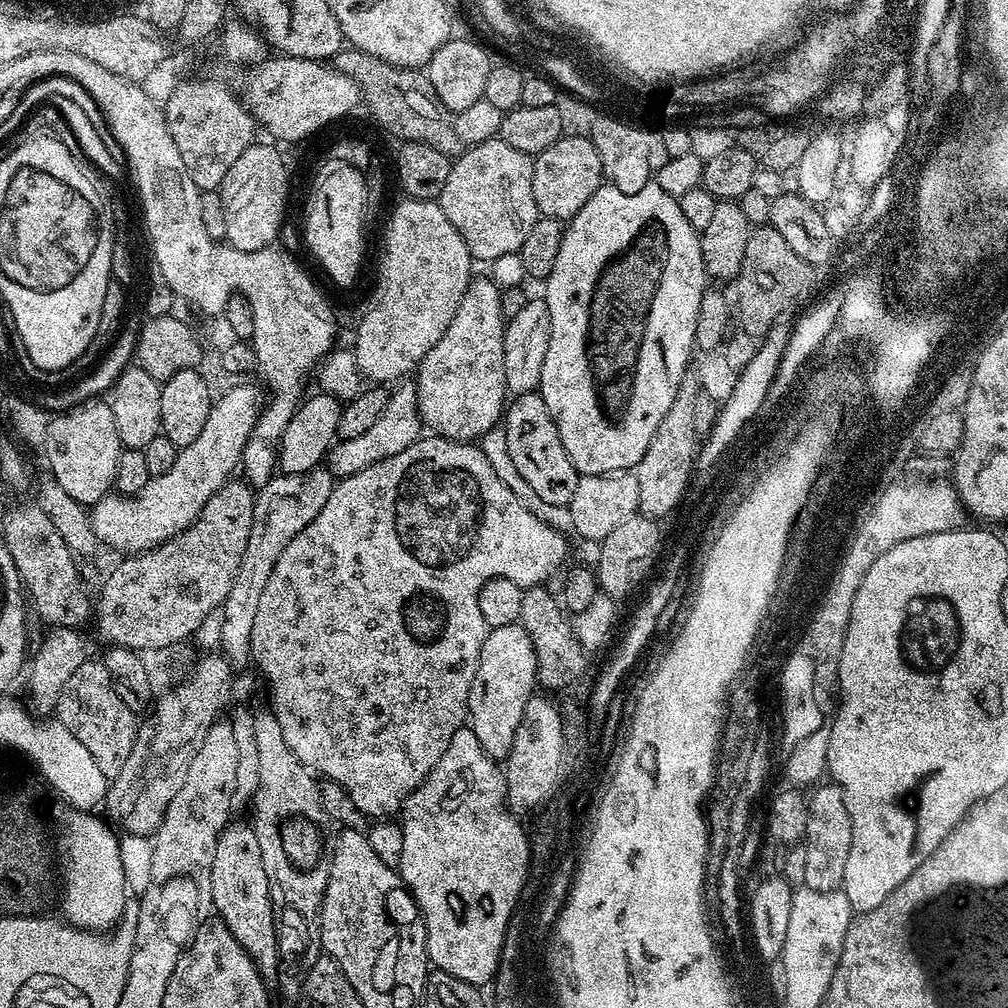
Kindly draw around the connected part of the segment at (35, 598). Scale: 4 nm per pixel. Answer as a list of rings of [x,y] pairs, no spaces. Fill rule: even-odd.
[[[30,502],[30,504],[20,504],[17,508],[12,508],[8,513],[4,516],[4,532],[2,532],[2,539],[6,542],[6,546],[10,550],[10,558],[14,558],[14,566],[18,570],[18,574],[20,575],[20,582],[23,586],[23,589],[26,591],[27,597],[30,599],[30,604],[36,607],[36,612],[41,616],[42,619],[45,620],[48,624],[53,624],[53,629],[56,630],[80,630],[85,626],[84,623],[89,623],[90,617],[94,612],[94,604],[90,599],[88,601],[88,592],[84,589],[84,584],[80,581],[80,572],[76,569],[76,563],[78,563],[77,557],[73,555],[71,549],[68,548],[66,542],[62,540],[62,535],[58,534],[58,531],[54,528],[54,524],[50,522],[49,518],[47,518],[46,514],[43,513],[43,510],[40,509],[39,505],[36,502]]]

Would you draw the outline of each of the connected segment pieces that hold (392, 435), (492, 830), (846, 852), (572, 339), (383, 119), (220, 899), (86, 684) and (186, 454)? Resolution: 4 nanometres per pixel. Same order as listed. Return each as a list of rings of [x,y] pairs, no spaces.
[[[400,382],[391,389],[386,410],[382,410],[382,418],[374,422],[374,427],[365,430],[359,438],[340,440],[333,444],[331,452],[326,457],[326,464],[336,478],[358,474],[358,470],[366,470],[366,466],[374,466],[374,462],[382,462],[382,458],[394,458],[394,454],[402,454],[406,446],[421,439],[421,436],[422,421],[416,401],[416,384]]]
[[[465,726],[458,729],[454,738],[450,738],[450,746],[446,746],[446,754],[442,754],[442,758],[438,758],[438,766],[434,766],[434,770],[430,770],[430,774],[415,788],[410,794],[410,798],[406,798],[402,809],[403,816],[404,820],[399,821],[402,830],[402,862],[398,871],[405,888],[415,898],[419,915],[422,917],[424,941],[428,947],[428,959],[431,967],[450,974],[454,978],[462,978],[462,982],[470,982],[477,986],[484,986],[484,983],[487,985],[495,977],[496,968],[499,966],[507,923],[510,922],[512,911],[520,904],[519,892],[529,883],[529,840],[527,831],[522,824],[520,828],[519,822],[516,821],[519,819],[508,807],[508,791],[504,785],[501,765],[493,760],[490,754],[486,754],[486,750],[482,750],[482,742],[478,742],[478,738],[474,738],[471,727]]]
[[[824,782],[816,790],[817,792],[813,796],[807,797],[808,813],[804,831],[806,878],[803,887],[810,890],[835,892],[843,885],[846,874],[846,858],[850,858],[850,842],[852,841],[850,814],[846,810],[846,798],[839,784]]]
[[[657,182],[642,186],[638,194],[622,194],[622,190],[617,188],[601,186],[592,195],[590,202],[586,202],[586,206],[582,206],[582,210],[578,210],[578,214],[567,221],[554,270],[550,270],[543,285],[542,299],[550,310],[552,337],[550,346],[546,346],[546,362],[542,362],[538,391],[546,402],[546,410],[550,410],[550,418],[554,418],[554,426],[558,426],[558,434],[562,438],[562,446],[566,446],[566,454],[570,454],[570,462],[581,476],[605,476],[611,472],[635,469],[642,454],[646,454],[646,446],[650,446],[658,426],[662,426],[662,420],[674,406],[682,378],[690,370],[688,359],[696,348],[696,323],[705,287],[706,273],[700,249],[700,233],[694,226],[690,226],[690,222],[686,222],[679,199],[666,194],[666,190]]]
[[[348,46],[332,57],[331,67],[337,68],[342,74],[352,77],[352,80],[359,84],[360,94],[363,103],[368,103],[368,108],[372,111],[372,116],[389,132],[392,136],[397,136],[397,141],[407,142],[417,140],[426,146],[434,146],[442,154],[449,158],[455,158],[460,155],[462,145],[458,138],[458,130],[454,130],[452,125],[452,116],[446,111],[443,104],[440,103],[438,94],[434,94],[434,86],[430,86],[427,75],[423,71],[415,68],[399,68],[390,62],[382,62],[382,58],[374,58],[365,52],[359,52],[358,49]]]
[[[230,822],[221,830],[218,842],[214,846],[214,866],[210,870],[210,890],[215,915],[223,920],[224,925],[234,934],[234,938],[238,938],[242,950],[250,954],[256,967],[264,970],[267,969],[267,964],[272,968],[282,964],[280,947],[276,941],[276,919],[270,898],[270,882],[266,878],[266,866],[262,866],[262,850],[258,846],[258,838],[254,834],[251,823]]]
[[[86,662],[70,674],[70,682],[60,691],[54,716],[90,750],[94,762],[98,762],[98,770],[111,778],[117,776],[122,766],[126,766],[126,758],[130,758],[138,731],[138,716],[126,706],[106,666],[102,662],[92,663]]]
[[[236,382],[229,392],[224,392],[212,401],[206,426],[190,442],[190,446],[179,449],[174,466],[166,474],[148,479],[146,486],[133,496],[109,494],[91,505],[90,517],[94,534],[99,543],[117,548],[120,554],[148,552],[179,532],[187,530],[200,516],[200,511],[214,498],[214,494],[241,467],[244,447],[260,417],[262,392],[248,382]]]

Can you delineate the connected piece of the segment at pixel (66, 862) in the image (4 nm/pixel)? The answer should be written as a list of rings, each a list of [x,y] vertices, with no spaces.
[[[71,806],[62,808],[56,816],[60,829],[56,836],[54,832],[54,844],[58,849],[58,880],[64,883],[63,919],[86,932],[107,933],[119,924],[126,907],[124,899],[130,896],[122,874],[120,836],[112,833],[92,812],[81,812]]]

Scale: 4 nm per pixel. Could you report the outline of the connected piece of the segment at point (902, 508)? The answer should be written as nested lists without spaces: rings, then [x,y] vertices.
[[[944,478],[913,479],[909,486],[892,488],[880,507],[872,512],[863,529],[859,530],[859,539],[851,541],[843,549],[840,569],[832,576],[832,581],[823,589],[805,631],[800,638],[800,650],[814,662],[816,671],[816,691],[824,694],[828,684],[824,680],[835,681],[840,670],[840,655],[846,638],[846,630],[850,622],[850,610],[854,606],[854,598],[858,594],[858,586],[862,586],[862,578],[886,554],[886,550],[894,550],[898,542],[906,542],[910,538],[922,538],[926,534],[952,532],[956,528],[965,527],[966,509],[956,492],[955,483]]]

